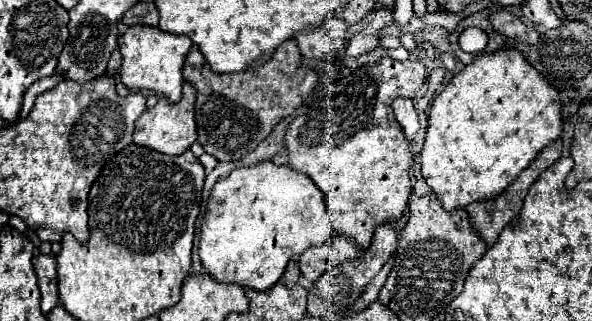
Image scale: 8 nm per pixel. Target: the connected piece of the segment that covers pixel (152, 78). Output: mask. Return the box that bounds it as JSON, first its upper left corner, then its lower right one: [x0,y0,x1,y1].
[119,26,191,102]

